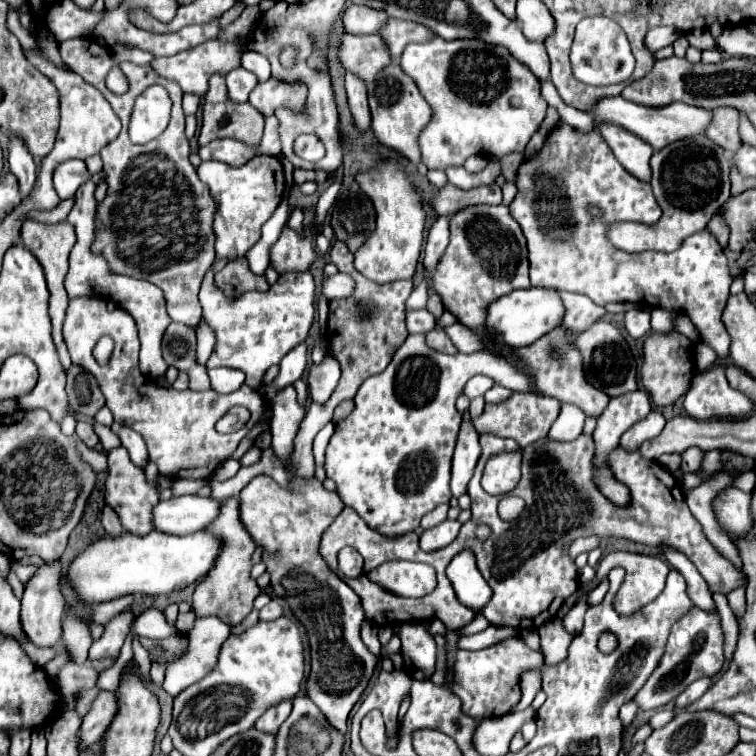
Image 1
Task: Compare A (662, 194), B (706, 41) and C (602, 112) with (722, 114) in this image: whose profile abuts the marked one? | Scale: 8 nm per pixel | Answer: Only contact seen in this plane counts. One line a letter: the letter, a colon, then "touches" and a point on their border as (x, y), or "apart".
A: touches (715, 142)
B: apart
C: touches (710, 121)

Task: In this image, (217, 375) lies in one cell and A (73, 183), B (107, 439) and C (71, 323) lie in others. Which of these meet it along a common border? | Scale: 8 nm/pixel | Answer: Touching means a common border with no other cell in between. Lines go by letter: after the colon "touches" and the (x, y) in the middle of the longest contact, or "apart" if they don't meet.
A: apart
B: apart
C: touches (228, 392)

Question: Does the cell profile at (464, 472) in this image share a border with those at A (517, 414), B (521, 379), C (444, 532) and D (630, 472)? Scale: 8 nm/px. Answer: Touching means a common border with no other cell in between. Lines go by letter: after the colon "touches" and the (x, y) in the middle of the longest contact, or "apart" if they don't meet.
A: touches (475, 429)
B: touches (452, 458)
C: apart
D: touches (475, 465)

